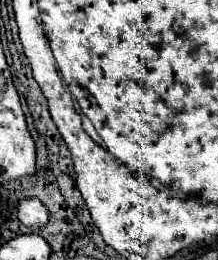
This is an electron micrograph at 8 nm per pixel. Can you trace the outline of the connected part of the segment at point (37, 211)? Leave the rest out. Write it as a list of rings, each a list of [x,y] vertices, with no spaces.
[[[26,198],[18,202],[18,220],[30,228],[42,228],[48,222],[50,214],[38,198]]]

